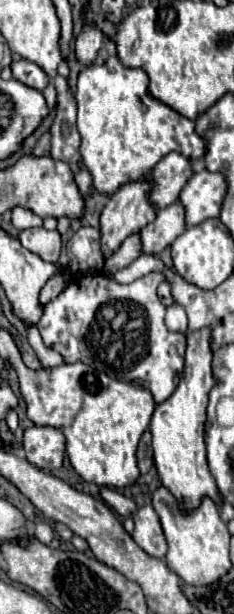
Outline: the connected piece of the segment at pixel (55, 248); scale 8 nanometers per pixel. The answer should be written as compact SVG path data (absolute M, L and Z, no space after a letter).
M30 228L22 230L18 240L26 250L40 256L46 262L56 262L60 256L60 234L56 230L44 230L44 228Z

